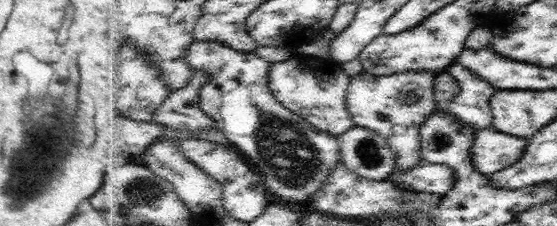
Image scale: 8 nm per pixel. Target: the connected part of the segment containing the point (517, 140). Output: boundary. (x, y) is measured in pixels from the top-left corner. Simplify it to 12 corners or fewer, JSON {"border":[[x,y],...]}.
{"border":[[481,129],[472,156],[494,176],[518,164],[530,140]]}

